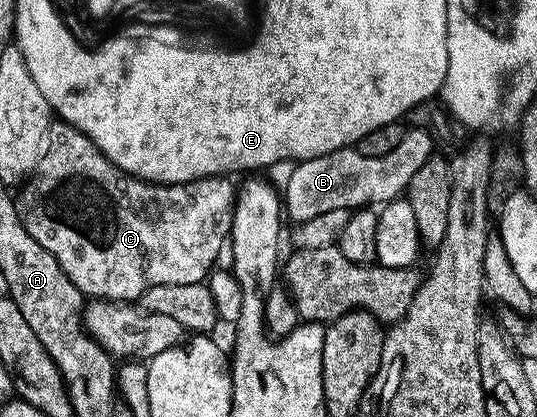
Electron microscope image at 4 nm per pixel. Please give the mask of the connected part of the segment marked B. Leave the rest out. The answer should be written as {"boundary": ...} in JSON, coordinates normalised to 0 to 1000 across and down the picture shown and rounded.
{"boundary":[[[775,307],[756,309],[750,336],[737,350],[736,365],[721,365],[721,374],[669,374],[661,355],[626,360],[609,374],[572,379],[566,388],[547,396],[542,432],[527,453],[527,504],[533,516],[547,523],[547,535],[559,537],[594,518],[601,508],[624,508],[626,504],[659,506],[667,499],[687,499],[696,489],[715,489],[749,472],[760,458],[765,422],[795,393],[795,384],[808,376],[810,333],[804,321]]]}

